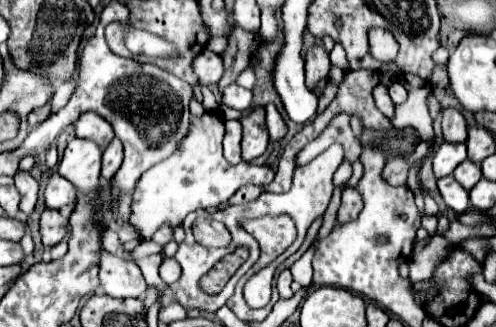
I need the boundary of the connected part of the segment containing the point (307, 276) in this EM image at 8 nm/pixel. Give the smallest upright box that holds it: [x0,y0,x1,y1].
[290,239,318,287]

